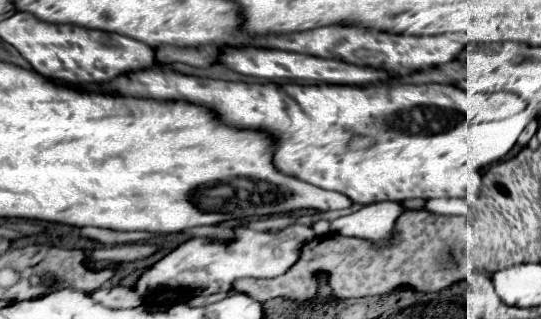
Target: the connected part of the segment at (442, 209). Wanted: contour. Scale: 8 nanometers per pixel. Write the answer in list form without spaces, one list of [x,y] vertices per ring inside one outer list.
[[[443,197],[443,199],[429,199],[425,209],[431,213],[437,213],[437,215],[467,215],[469,205],[465,199]]]

